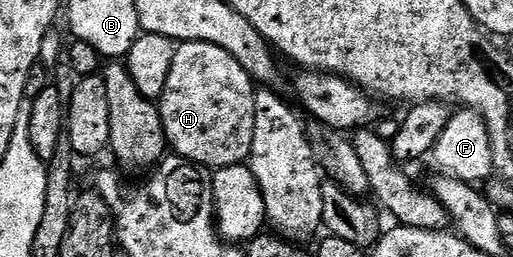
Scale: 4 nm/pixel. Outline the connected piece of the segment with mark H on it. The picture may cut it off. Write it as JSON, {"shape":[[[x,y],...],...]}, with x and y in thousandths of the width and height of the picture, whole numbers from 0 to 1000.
{"shape":[[[392,160],[345,171],[331,307],[324,307],[324,354],[308,397],[333,591],[413,665],[478,638],[495,545],[501,350],[487,288],[448,198]]]}

